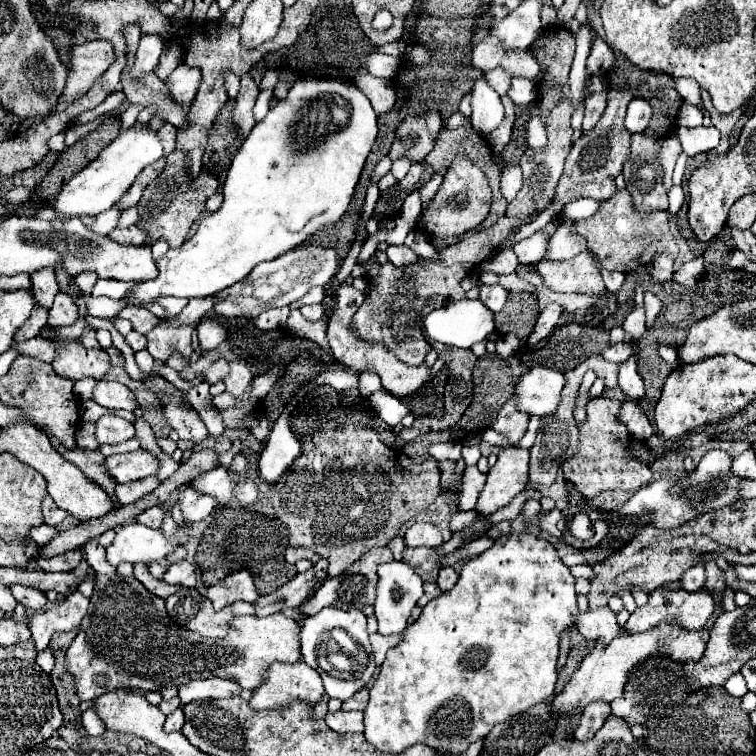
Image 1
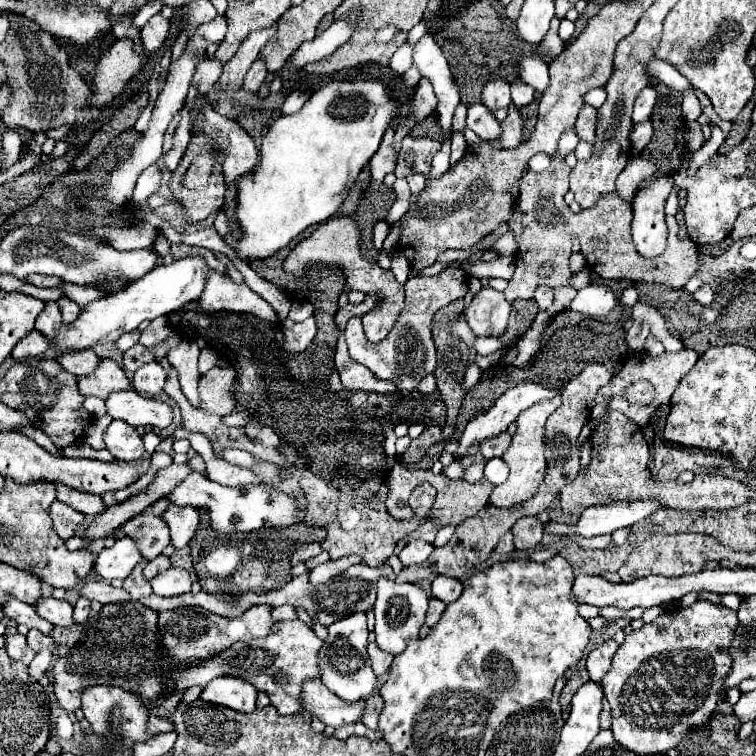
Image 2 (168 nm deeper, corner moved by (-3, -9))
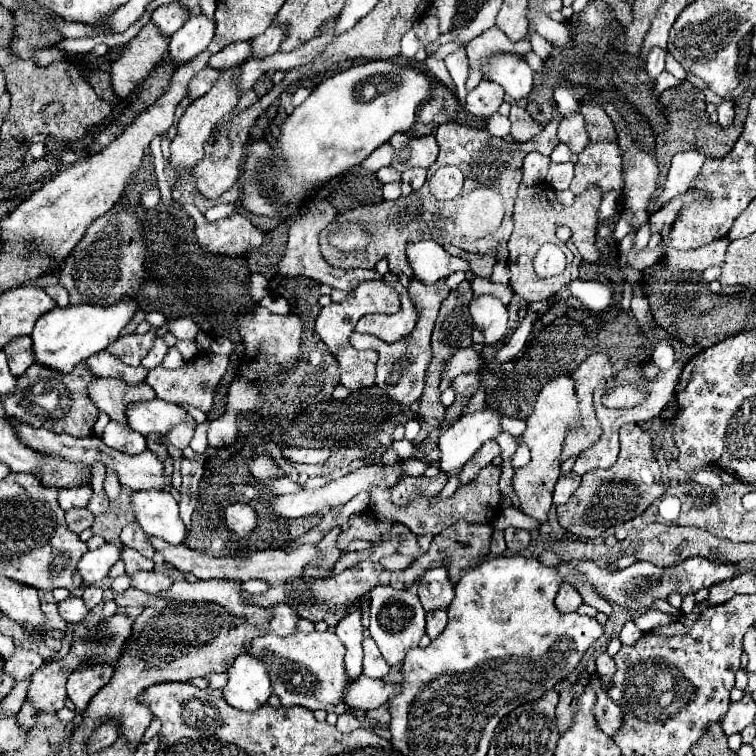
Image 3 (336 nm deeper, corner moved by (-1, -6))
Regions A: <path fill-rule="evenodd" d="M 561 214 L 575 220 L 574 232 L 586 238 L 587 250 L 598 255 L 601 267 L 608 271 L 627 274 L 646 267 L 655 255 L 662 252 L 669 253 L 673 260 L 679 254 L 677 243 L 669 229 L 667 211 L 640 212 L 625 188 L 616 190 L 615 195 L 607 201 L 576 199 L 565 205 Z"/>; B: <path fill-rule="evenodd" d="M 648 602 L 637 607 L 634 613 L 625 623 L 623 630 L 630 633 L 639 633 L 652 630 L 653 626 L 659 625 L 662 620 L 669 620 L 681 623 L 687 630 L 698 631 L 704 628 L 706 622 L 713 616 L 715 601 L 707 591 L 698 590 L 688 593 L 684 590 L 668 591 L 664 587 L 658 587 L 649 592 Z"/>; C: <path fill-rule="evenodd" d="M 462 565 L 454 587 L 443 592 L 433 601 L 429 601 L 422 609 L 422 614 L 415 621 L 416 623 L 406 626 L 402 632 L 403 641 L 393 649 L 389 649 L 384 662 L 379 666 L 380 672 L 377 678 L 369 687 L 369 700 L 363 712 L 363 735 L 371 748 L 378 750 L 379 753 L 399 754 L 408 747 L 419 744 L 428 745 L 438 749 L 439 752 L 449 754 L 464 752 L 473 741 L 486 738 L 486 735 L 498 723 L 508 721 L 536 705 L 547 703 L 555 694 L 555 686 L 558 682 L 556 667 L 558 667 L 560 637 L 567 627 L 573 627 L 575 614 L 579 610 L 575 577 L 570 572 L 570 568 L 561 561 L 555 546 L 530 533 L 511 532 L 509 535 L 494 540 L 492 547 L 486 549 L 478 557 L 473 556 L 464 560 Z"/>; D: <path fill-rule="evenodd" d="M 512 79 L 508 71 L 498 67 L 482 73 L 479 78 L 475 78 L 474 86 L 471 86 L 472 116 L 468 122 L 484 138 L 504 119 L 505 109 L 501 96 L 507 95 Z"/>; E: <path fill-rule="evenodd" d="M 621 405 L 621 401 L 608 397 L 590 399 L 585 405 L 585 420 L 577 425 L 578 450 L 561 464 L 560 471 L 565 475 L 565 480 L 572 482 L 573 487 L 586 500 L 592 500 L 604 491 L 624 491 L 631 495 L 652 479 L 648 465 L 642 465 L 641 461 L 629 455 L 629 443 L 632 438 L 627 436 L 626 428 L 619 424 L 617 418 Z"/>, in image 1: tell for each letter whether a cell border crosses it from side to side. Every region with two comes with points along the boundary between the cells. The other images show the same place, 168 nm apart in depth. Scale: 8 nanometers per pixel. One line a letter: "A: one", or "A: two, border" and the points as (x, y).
A: two, border (601, 202), (593, 214), (575, 220)
B: one
C: one
D: two, border (484, 73), (488, 83), (501, 95)
E: one

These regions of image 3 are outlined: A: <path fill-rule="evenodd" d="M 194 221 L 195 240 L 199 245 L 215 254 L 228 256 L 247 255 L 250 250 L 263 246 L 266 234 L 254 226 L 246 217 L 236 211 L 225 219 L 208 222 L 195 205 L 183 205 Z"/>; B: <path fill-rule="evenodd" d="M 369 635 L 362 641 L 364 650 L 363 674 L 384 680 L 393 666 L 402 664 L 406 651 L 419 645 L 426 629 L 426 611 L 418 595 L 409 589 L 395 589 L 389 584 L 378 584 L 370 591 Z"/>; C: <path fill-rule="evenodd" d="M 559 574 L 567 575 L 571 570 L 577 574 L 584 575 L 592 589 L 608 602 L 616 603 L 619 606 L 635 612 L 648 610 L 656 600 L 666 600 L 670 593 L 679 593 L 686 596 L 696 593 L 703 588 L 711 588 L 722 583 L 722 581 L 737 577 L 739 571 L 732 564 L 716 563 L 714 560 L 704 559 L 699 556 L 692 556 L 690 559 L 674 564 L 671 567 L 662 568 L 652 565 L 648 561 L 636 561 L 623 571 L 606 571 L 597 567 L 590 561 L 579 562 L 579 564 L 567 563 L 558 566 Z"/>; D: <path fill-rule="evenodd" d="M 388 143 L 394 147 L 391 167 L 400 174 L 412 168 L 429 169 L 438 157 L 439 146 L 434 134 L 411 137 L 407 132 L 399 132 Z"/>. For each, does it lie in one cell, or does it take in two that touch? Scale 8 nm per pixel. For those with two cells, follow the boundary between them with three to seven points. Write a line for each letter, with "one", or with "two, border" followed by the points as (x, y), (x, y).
A: one
B: two, border (369, 635), (376, 644), (382, 659), (390, 667)
C: one
D: one

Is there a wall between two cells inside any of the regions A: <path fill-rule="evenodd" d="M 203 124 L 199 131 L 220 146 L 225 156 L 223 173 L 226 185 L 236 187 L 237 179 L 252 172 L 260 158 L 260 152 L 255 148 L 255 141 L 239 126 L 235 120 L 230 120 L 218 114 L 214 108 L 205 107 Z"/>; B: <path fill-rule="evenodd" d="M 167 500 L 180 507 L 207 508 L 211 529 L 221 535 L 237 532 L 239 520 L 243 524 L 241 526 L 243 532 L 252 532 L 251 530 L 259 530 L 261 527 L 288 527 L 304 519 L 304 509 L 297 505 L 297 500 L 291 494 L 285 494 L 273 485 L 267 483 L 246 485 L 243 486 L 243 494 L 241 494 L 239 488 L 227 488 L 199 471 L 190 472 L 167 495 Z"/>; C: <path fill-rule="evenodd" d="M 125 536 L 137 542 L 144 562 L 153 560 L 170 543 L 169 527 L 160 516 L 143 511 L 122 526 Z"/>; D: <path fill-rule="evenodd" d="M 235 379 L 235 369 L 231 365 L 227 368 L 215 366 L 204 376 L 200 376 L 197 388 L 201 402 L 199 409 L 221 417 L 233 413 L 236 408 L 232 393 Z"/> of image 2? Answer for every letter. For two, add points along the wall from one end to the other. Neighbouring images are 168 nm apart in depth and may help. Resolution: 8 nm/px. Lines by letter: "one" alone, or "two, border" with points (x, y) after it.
A: one
B: one
C: one
D: one

